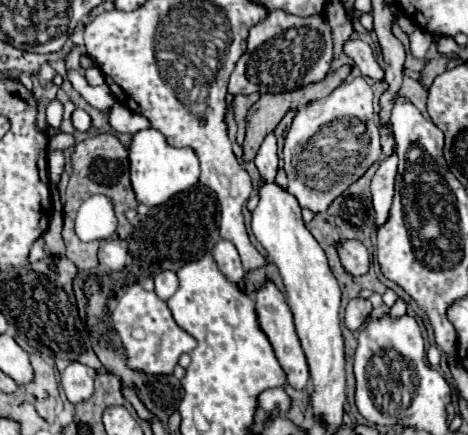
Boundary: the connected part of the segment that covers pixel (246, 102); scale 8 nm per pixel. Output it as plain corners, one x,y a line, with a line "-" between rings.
248,94
248,96
236,96
234,98
234,118
236,118
236,124
238,124
238,144
242,144
242,140
244,140
246,112
258,98
260,98
260,94

